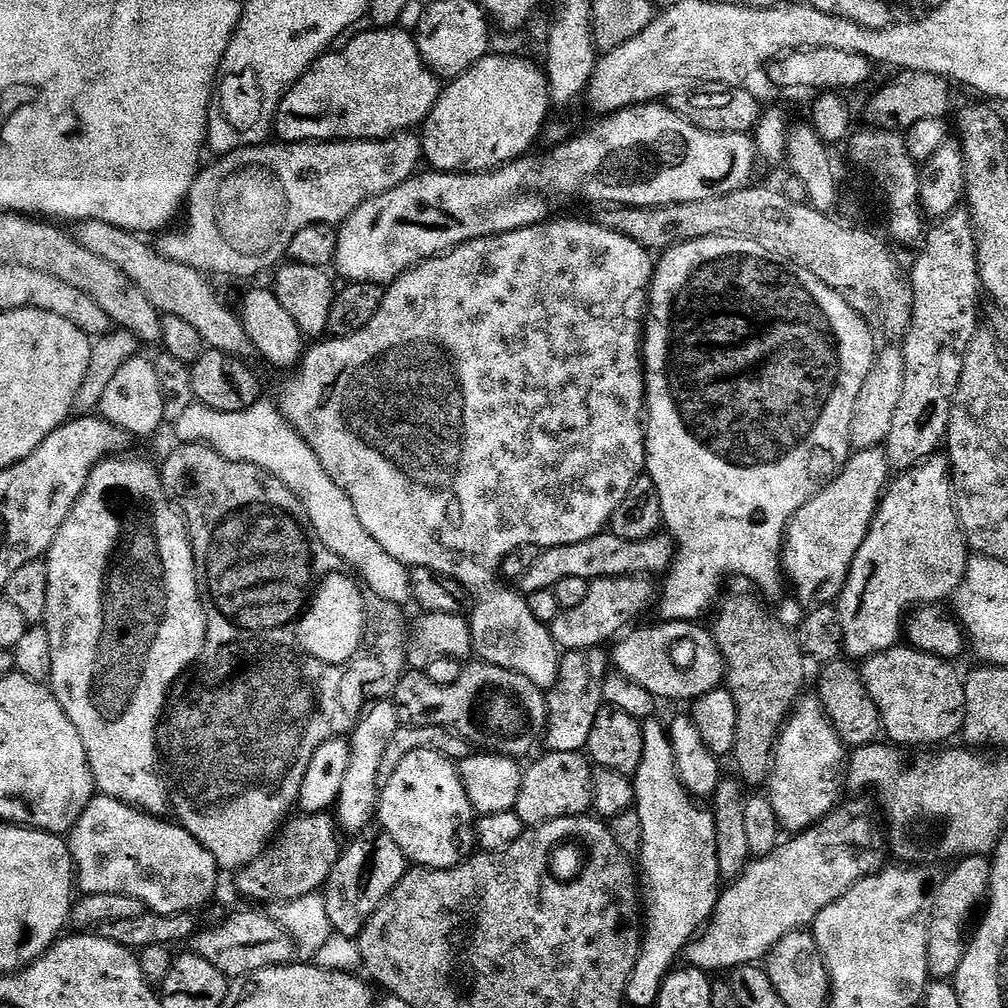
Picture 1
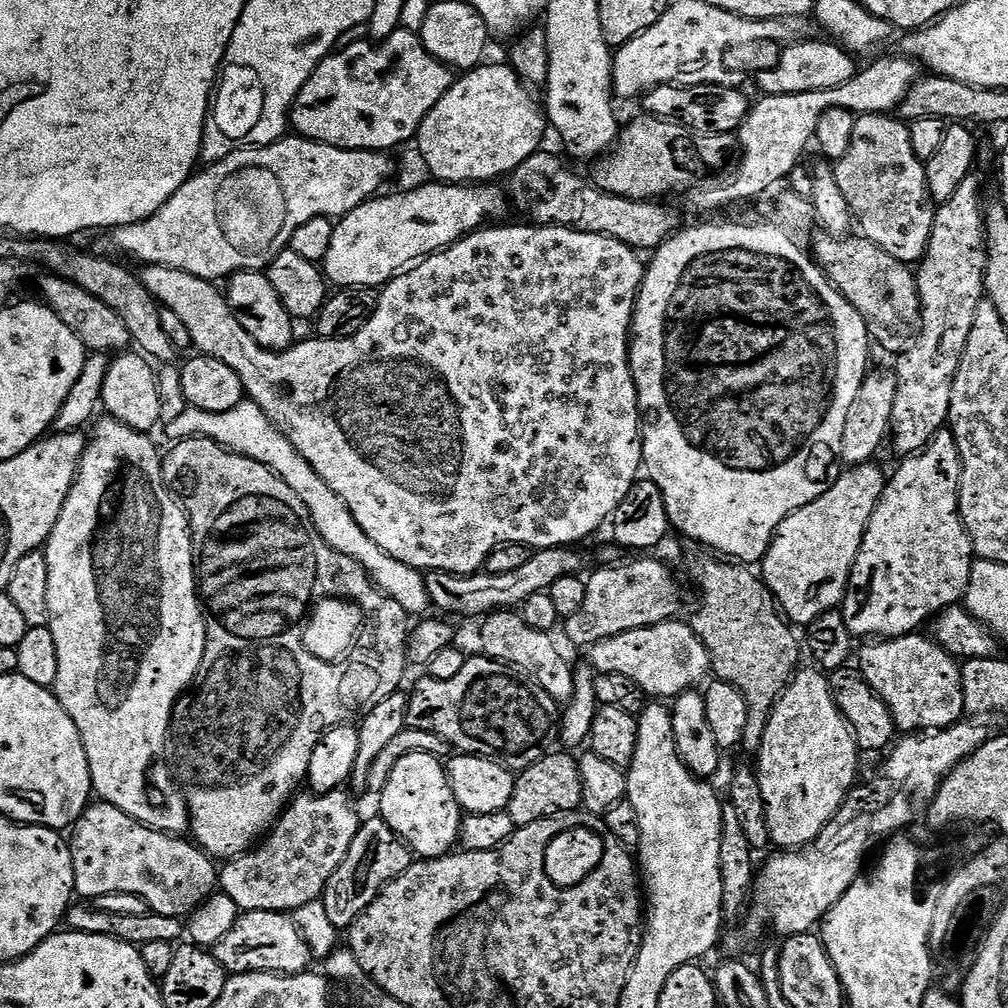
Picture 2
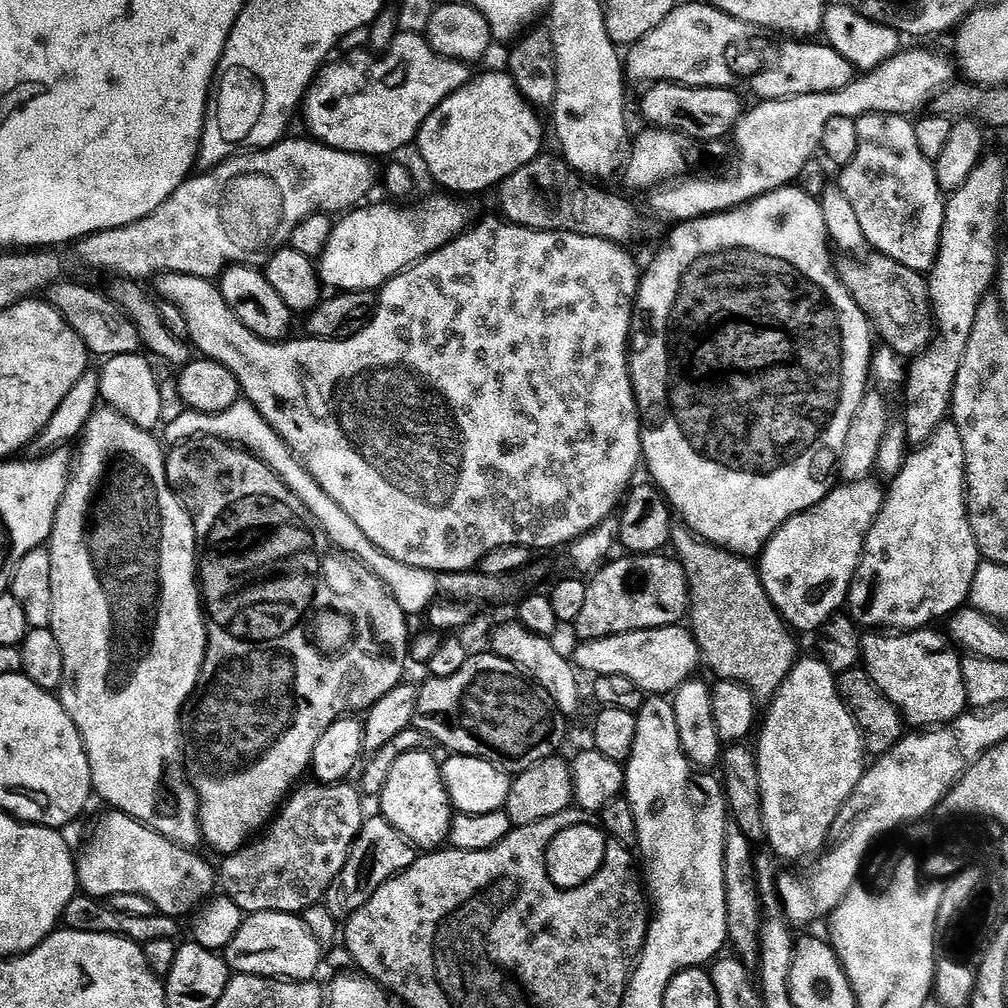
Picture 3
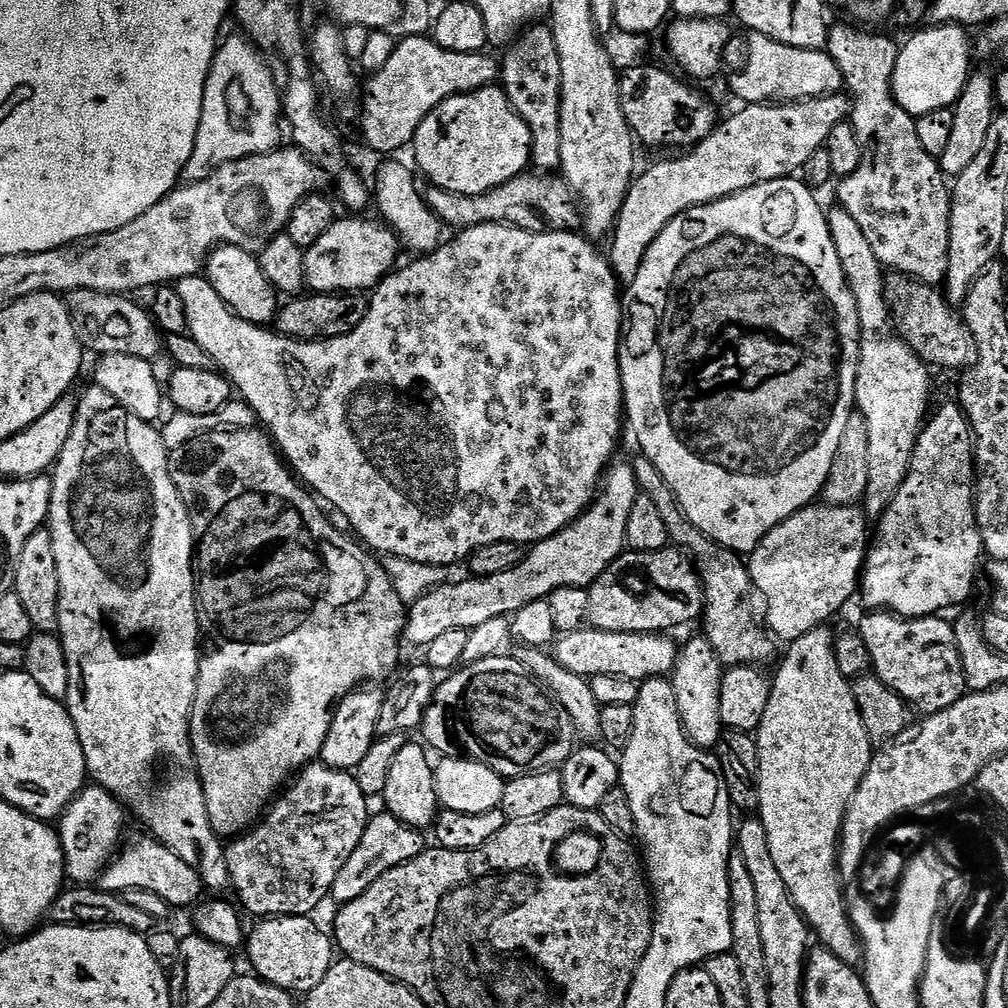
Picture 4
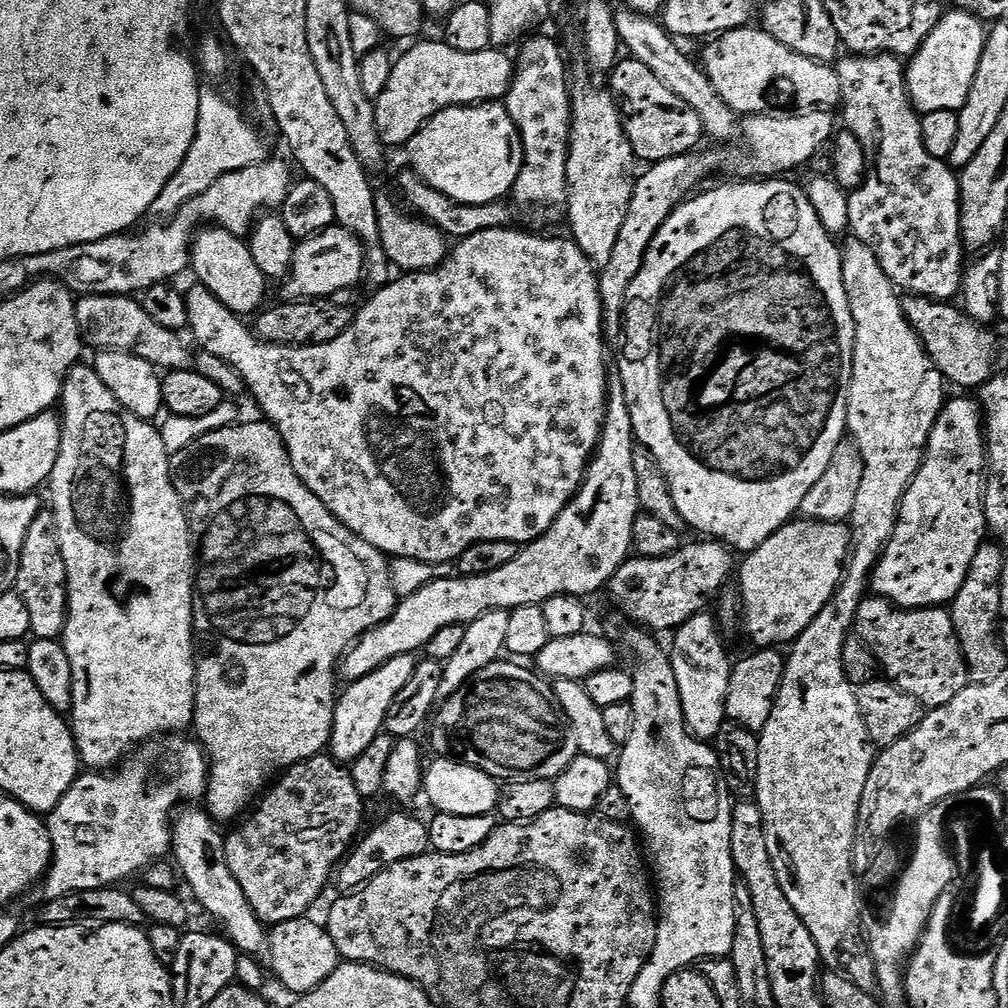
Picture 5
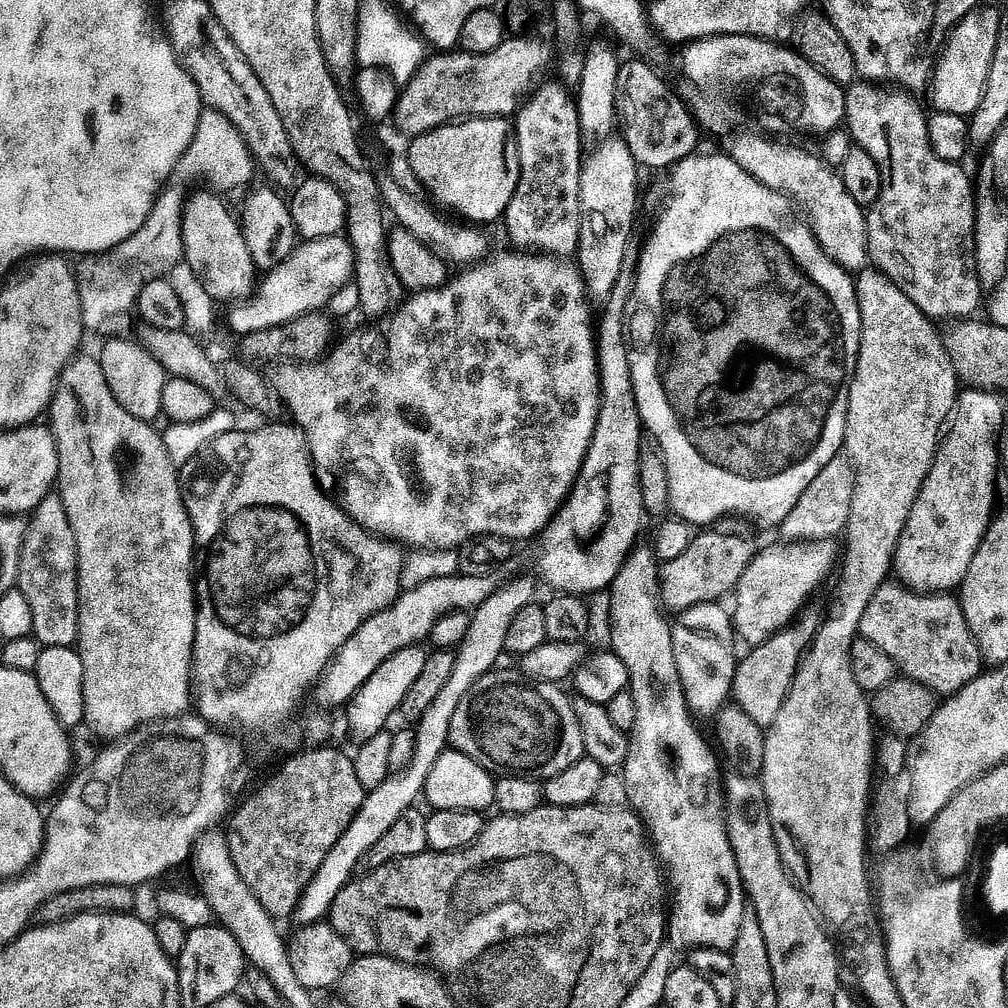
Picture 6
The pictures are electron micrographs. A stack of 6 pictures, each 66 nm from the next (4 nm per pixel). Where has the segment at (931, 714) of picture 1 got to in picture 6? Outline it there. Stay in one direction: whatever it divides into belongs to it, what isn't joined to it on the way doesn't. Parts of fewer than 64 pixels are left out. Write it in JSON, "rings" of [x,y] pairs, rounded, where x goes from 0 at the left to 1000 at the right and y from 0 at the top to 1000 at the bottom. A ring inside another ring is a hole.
{"rings":[[[878,586],[859,601],[853,631],[871,641],[900,674],[921,683],[930,691],[939,692],[953,687],[963,675],[973,670],[974,657],[951,598],[940,589],[892,586]]]}

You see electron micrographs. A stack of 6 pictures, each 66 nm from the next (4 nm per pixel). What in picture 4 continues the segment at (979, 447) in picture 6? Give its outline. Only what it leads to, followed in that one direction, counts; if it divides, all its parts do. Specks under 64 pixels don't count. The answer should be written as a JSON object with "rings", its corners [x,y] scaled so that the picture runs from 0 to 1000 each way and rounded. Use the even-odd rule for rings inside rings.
{"rings":[[[951,400],[937,401],[920,414],[919,420],[913,427],[913,434],[905,447],[905,457],[901,463],[901,472],[895,478],[891,490],[883,498],[877,511],[872,513],[873,525],[867,528],[867,535],[860,545],[859,559],[852,572],[851,595],[858,599],[858,604],[884,607],[886,611],[896,611],[899,615],[910,615],[916,611],[937,609],[939,603],[947,599],[956,599],[964,591],[964,578],[968,575],[968,566],[972,563],[972,552],[976,548],[976,540],[972,537],[972,523],[968,521],[968,457],[966,455],[966,434],[964,422],[960,413]]]}

